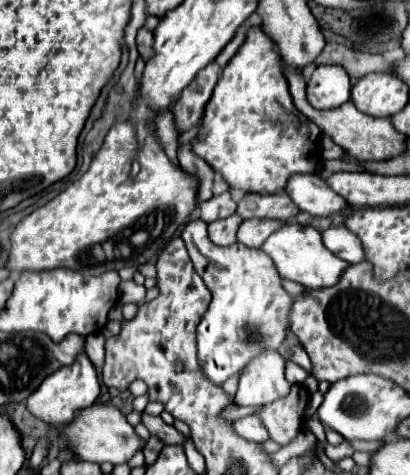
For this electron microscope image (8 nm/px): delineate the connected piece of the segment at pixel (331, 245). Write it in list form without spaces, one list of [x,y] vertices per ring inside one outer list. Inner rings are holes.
[[[330,228],[322,234],[324,238],[324,246],[334,252],[336,256],[340,256],[342,260],[350,262],[350,264],[358,264],[364,260],[364,246],[360,244],[360,238],[356,238],[352,232],[348,232],[348,228]]]

